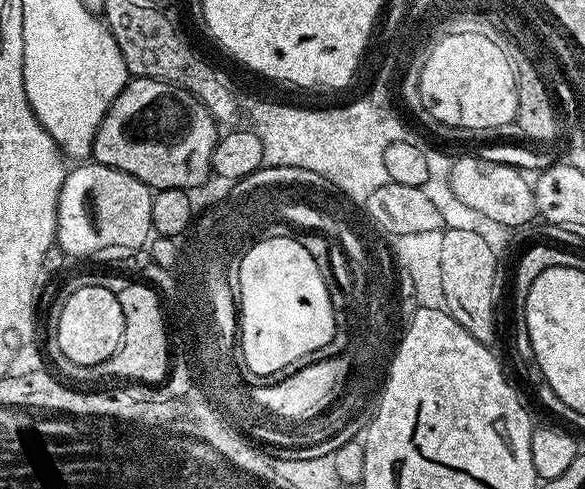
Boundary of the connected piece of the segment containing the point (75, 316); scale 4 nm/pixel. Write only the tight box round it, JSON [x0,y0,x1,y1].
[58,282,124,366]

